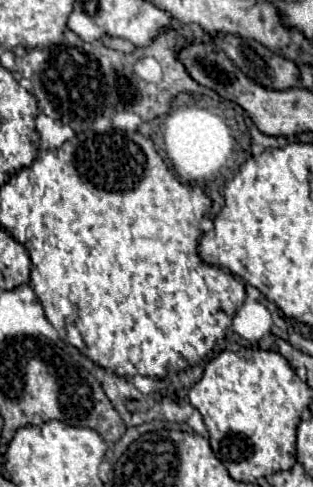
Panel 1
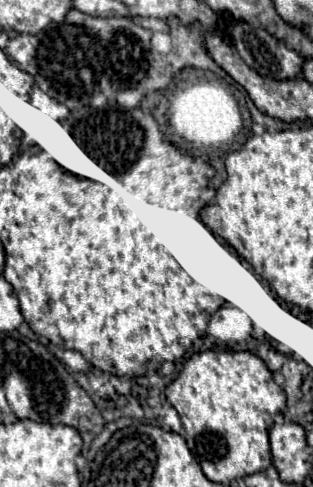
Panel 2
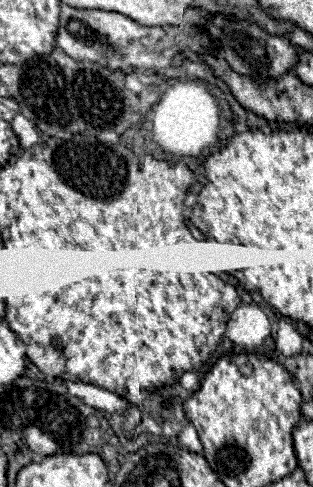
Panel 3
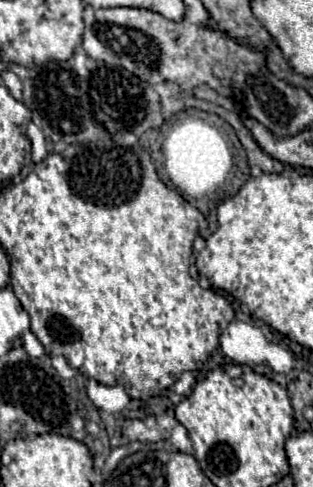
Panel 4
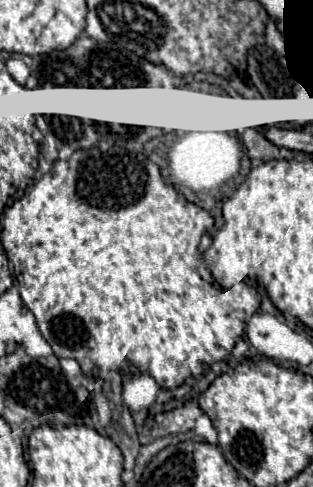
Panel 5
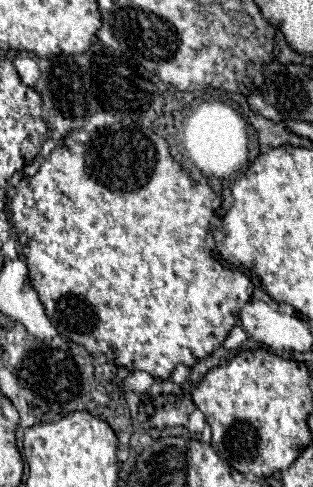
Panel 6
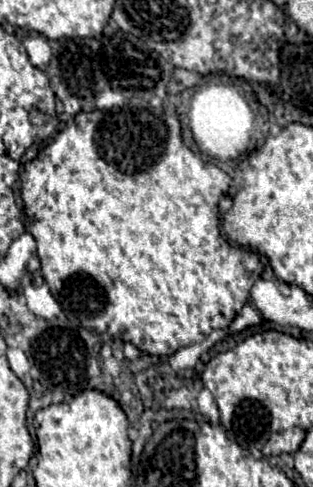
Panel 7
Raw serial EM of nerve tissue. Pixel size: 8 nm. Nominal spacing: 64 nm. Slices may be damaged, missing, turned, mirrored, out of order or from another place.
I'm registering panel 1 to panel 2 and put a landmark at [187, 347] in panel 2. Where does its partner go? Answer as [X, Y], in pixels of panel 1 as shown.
[212, 346]

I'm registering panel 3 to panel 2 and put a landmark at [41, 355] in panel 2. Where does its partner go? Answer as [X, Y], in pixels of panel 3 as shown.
[57, 394]

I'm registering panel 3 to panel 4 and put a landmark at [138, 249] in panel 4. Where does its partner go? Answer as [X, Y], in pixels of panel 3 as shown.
[131, 238]

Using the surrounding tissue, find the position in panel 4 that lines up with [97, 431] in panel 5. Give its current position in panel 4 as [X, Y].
[71, 433]

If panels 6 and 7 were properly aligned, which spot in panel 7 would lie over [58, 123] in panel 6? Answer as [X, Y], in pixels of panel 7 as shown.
[66, 104]

